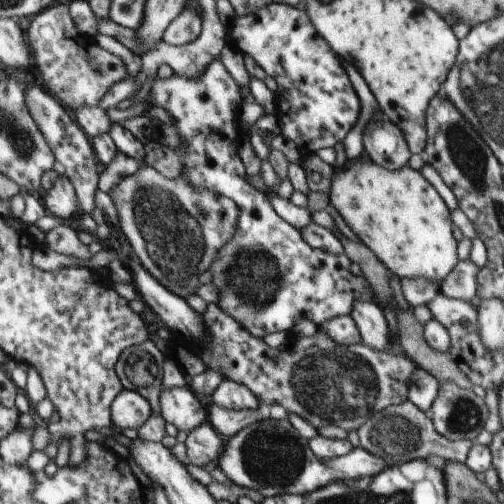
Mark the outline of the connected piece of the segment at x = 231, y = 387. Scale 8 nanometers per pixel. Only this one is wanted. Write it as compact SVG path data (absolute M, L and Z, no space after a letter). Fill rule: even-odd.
M224 379L212 393L213 402L227 409L258 409L261 405L259 398L243 384Z

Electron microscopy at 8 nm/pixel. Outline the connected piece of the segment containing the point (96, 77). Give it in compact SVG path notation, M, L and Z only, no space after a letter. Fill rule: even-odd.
M60 3L38 14L30 24L27 39L34 57L34 71L40 72L46 86L70 112L82 105L98 105L113 85L128 76L119 57L102 49L94 39L84 36L76 28L68 5Z

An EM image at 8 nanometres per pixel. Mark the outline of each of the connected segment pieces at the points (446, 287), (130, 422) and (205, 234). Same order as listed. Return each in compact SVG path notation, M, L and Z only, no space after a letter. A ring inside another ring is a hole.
M470 260L458 264L441 280L440 292L454 300L470 301L477 296L477 274L480 269Z
M126 389L112 404L112 422L122 430L128 430L128 428L130 428L130 430L138 430L151 417L151 414L150 404L140 395L139 390Z
M141 163L136 173L123 176L108 194L138 262L162 286L183 299L196 295L201 285L197 276L209 270L218 251L237 232L240 214L234 199L216 191L197 189L184 175L166 178L146 163Z

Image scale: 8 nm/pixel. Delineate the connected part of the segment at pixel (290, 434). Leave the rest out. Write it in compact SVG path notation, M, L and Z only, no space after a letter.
M269 417L254 422L227 439L218 466L234 484L256 490L264 500L282 493L312 493L333 482L353 481L376 474L388 464L383 458L370 454L362 447L354 447L348 454L339 457L319 460L307 438L300 435L288 419L277 421Z

